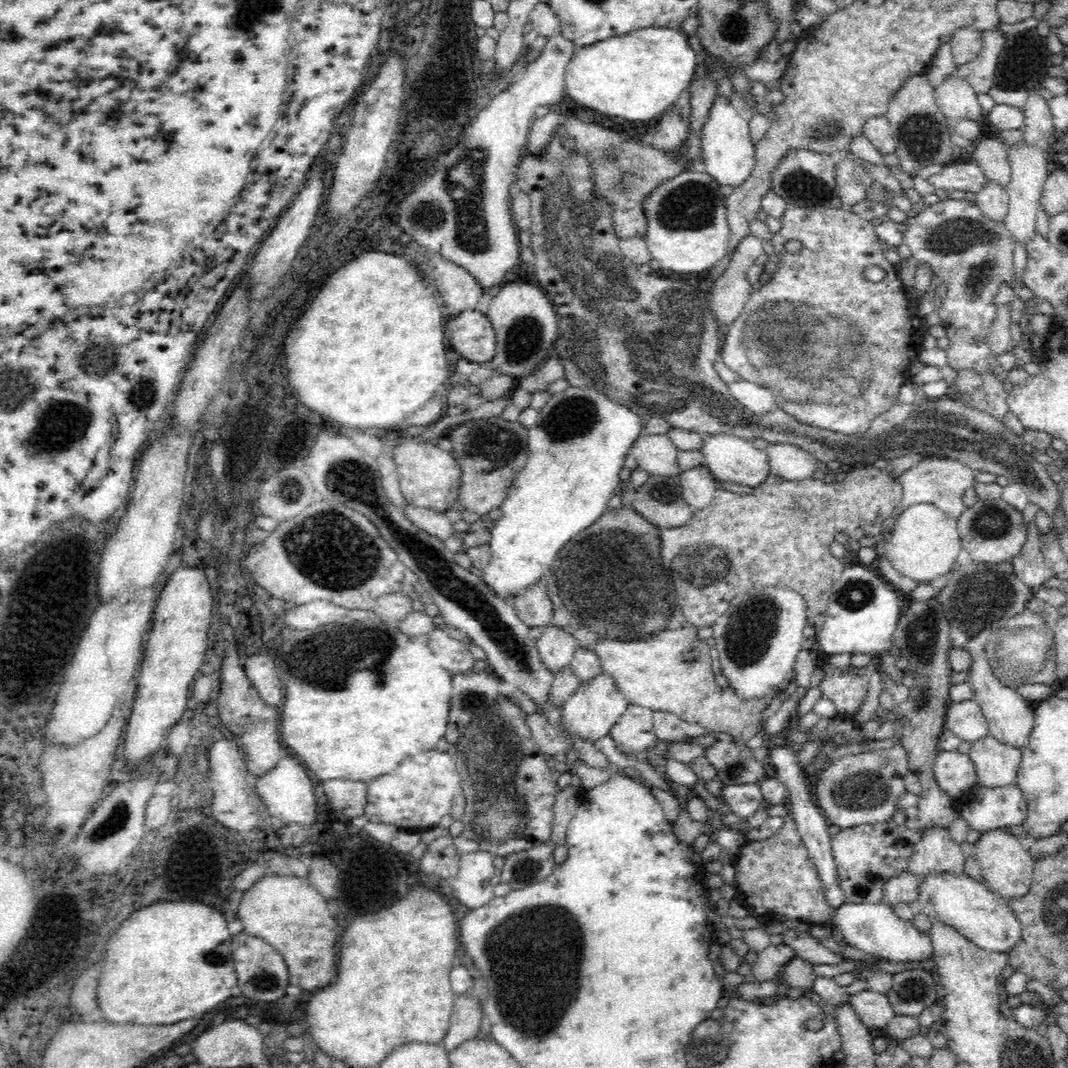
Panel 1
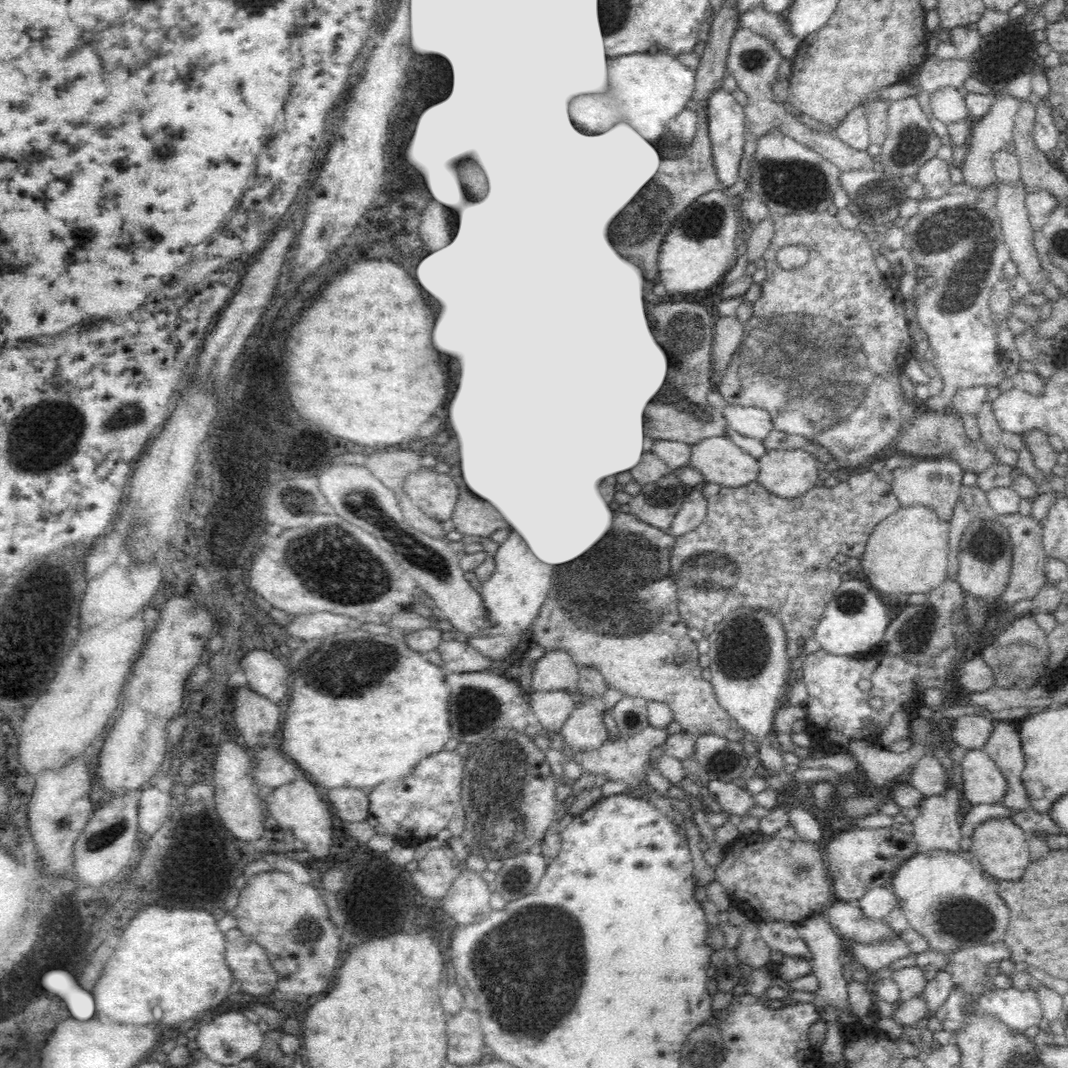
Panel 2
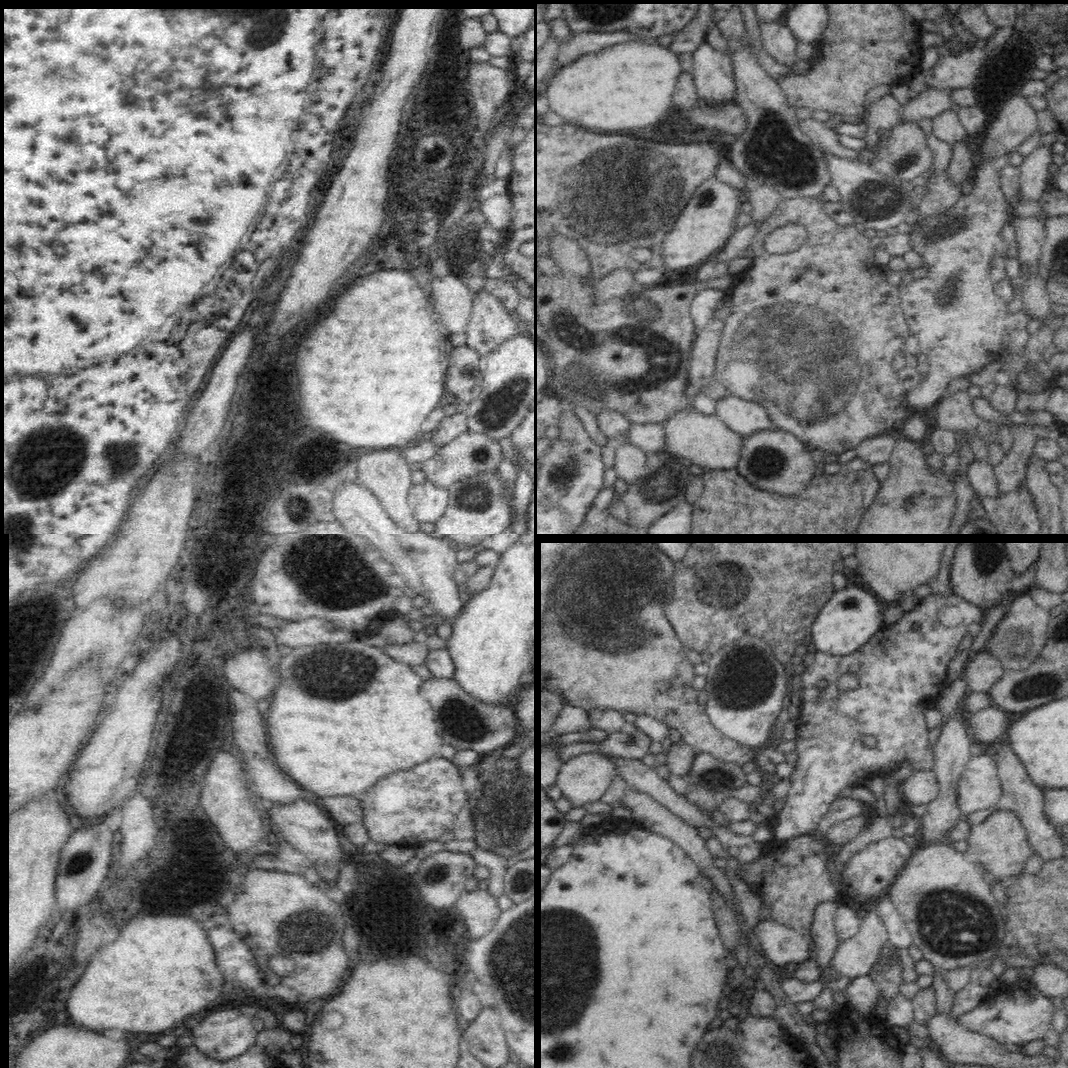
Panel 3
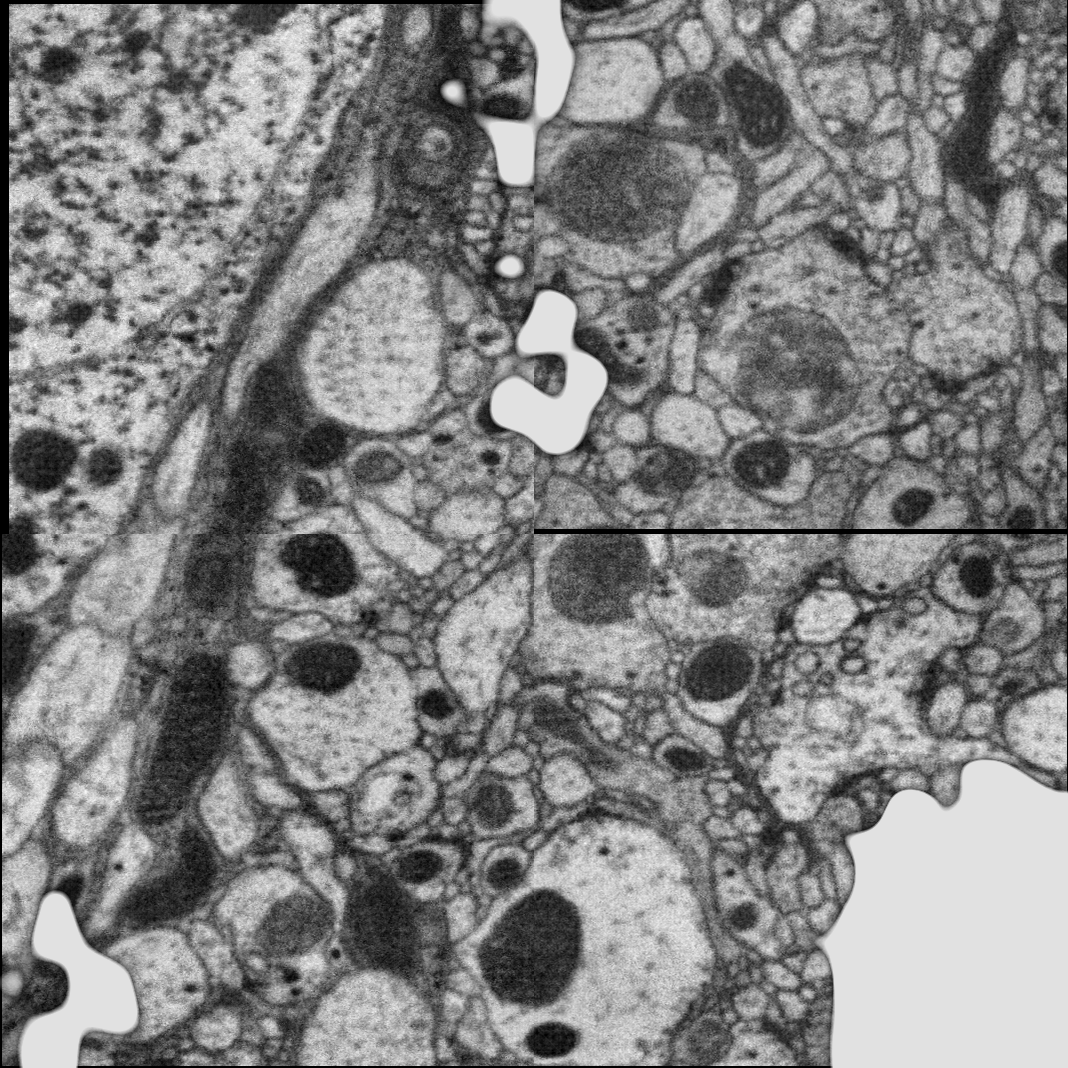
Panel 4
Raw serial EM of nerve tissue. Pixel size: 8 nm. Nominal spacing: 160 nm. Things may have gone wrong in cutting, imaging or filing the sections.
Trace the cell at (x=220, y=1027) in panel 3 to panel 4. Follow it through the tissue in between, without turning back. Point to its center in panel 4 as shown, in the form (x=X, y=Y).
(x=217, y=1030)

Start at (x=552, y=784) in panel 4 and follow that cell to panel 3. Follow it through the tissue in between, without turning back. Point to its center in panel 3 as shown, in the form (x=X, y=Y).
(x=584, y=779)

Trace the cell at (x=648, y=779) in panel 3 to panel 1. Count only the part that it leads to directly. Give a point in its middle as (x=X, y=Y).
(x=556, y=648)

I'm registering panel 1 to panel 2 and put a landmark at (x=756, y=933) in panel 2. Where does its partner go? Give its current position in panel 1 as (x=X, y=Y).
(x=757, y=929)

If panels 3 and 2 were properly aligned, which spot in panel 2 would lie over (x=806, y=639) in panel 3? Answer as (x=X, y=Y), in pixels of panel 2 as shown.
(x=802, y=632)

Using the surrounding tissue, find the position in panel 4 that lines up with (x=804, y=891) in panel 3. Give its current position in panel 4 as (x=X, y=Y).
(x=796, y=879)

